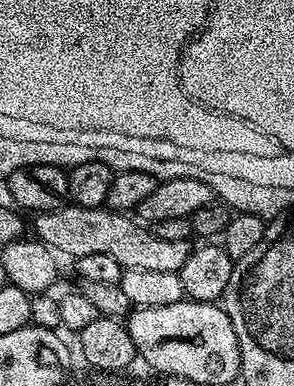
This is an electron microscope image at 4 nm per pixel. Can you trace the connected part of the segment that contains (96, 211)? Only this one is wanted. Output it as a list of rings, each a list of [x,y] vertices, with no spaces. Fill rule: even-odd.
[[[70,202],[57,212],[38,212],[32,220],[32,235],[43,241],[48,248],[61,254],[66,252],[70,258],[83,254],[107,254],[110,258],[115,258],[115,262],[119,262],[122,270],[130,268],[180,272],[191,251],[189,240],[166,242],[164,238],[155,235],[152,227],[138,222],[132,215],[118,212],[108,206],[84,208]]]

